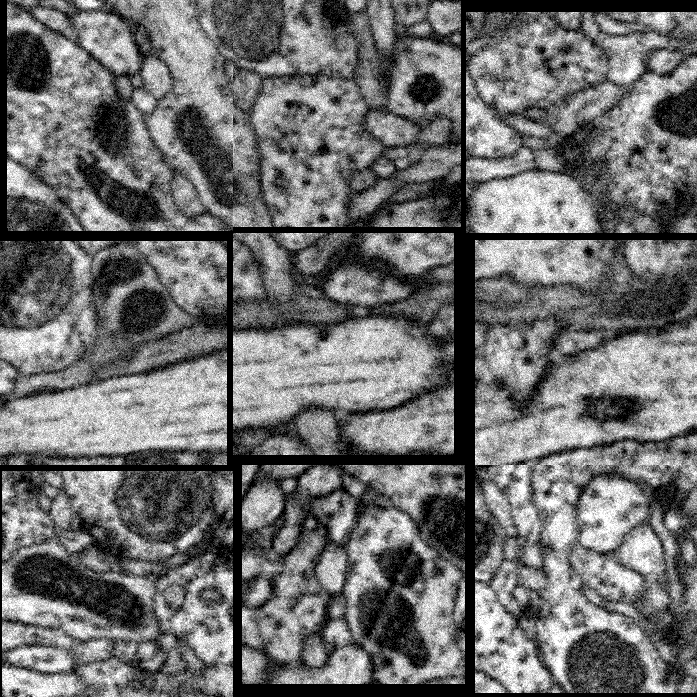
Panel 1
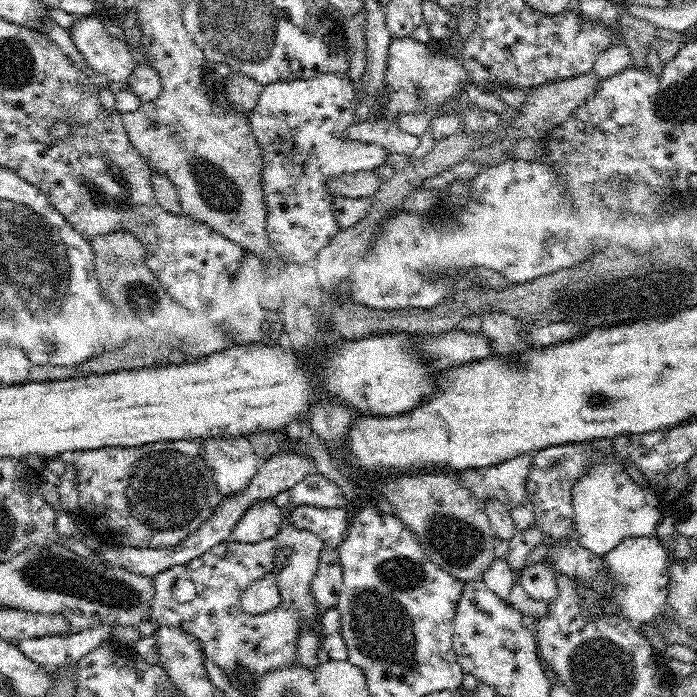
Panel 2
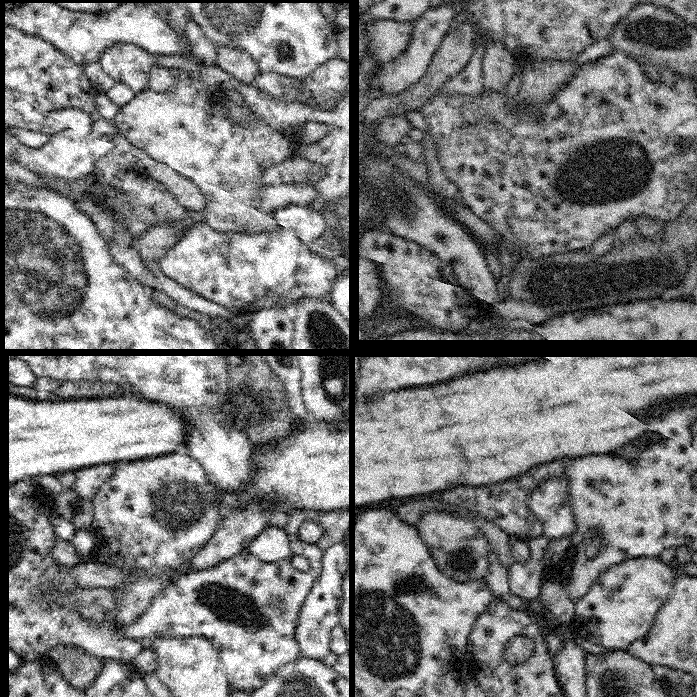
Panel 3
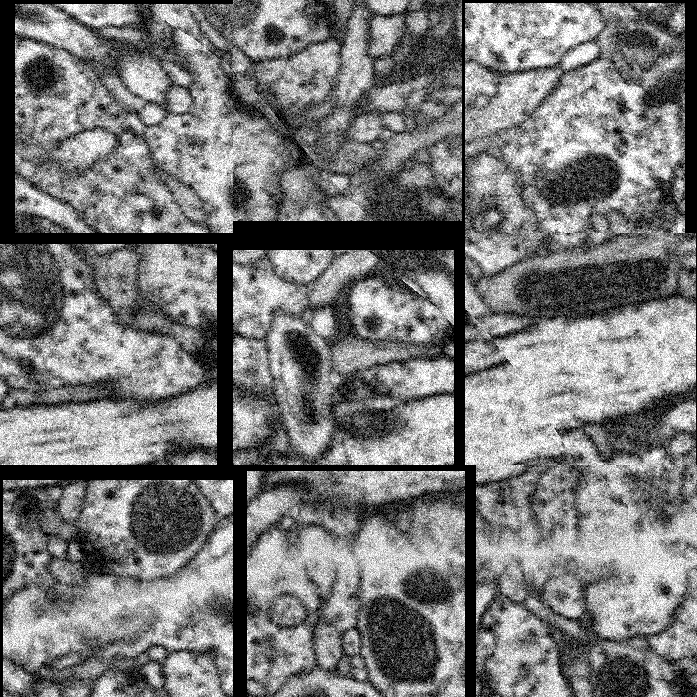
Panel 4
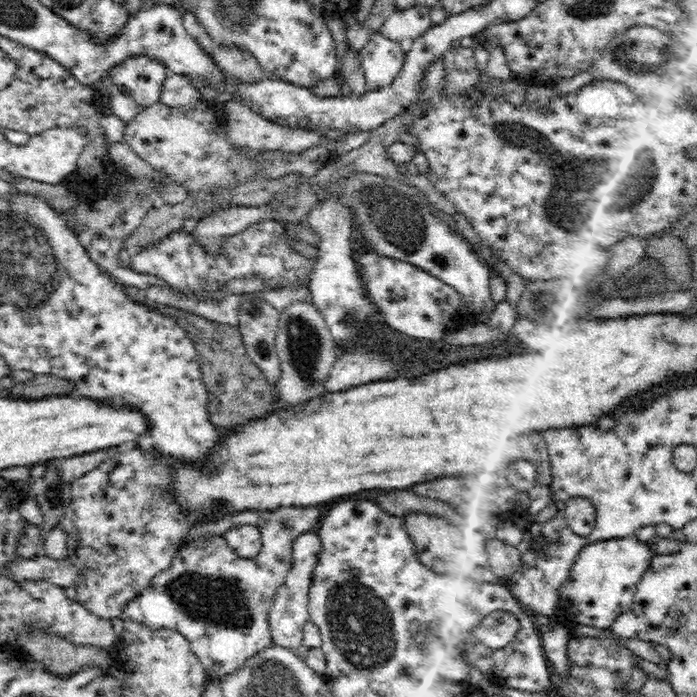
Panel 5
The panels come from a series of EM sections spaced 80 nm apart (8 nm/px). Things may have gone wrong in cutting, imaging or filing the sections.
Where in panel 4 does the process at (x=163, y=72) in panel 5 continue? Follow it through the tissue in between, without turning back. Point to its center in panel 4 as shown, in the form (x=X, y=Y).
(x=143, y=76)

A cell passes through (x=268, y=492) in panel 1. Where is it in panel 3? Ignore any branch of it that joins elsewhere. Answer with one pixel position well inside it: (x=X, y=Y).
(x=272, y=545)

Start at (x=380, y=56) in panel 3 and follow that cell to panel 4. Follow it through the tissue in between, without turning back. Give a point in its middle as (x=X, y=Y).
(x=385, y=33)

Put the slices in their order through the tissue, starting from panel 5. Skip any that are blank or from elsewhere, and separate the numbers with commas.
5, 3, 4, 2, 1

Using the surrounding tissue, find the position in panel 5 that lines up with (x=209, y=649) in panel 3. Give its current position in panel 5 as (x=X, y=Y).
(x=185, y=643)

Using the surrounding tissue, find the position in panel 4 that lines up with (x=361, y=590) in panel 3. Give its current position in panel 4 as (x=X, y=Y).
(x=374, y=591)

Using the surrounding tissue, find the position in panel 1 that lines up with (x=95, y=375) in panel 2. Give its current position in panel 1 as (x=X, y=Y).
(x=81, y=385)

